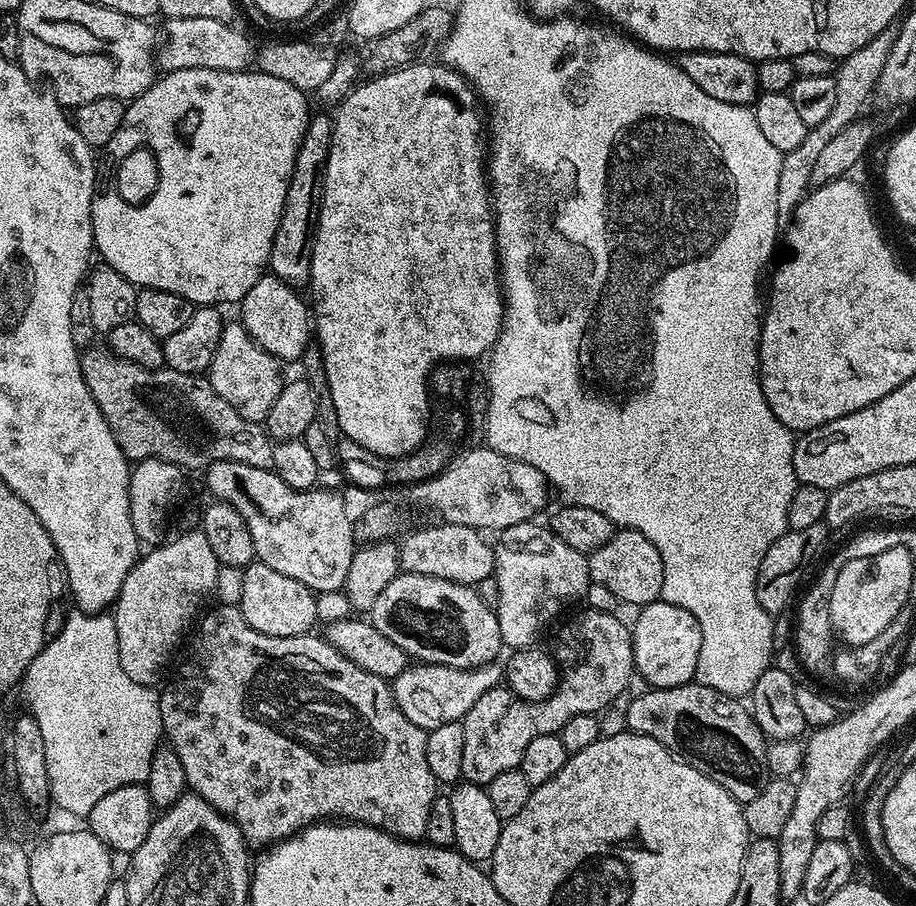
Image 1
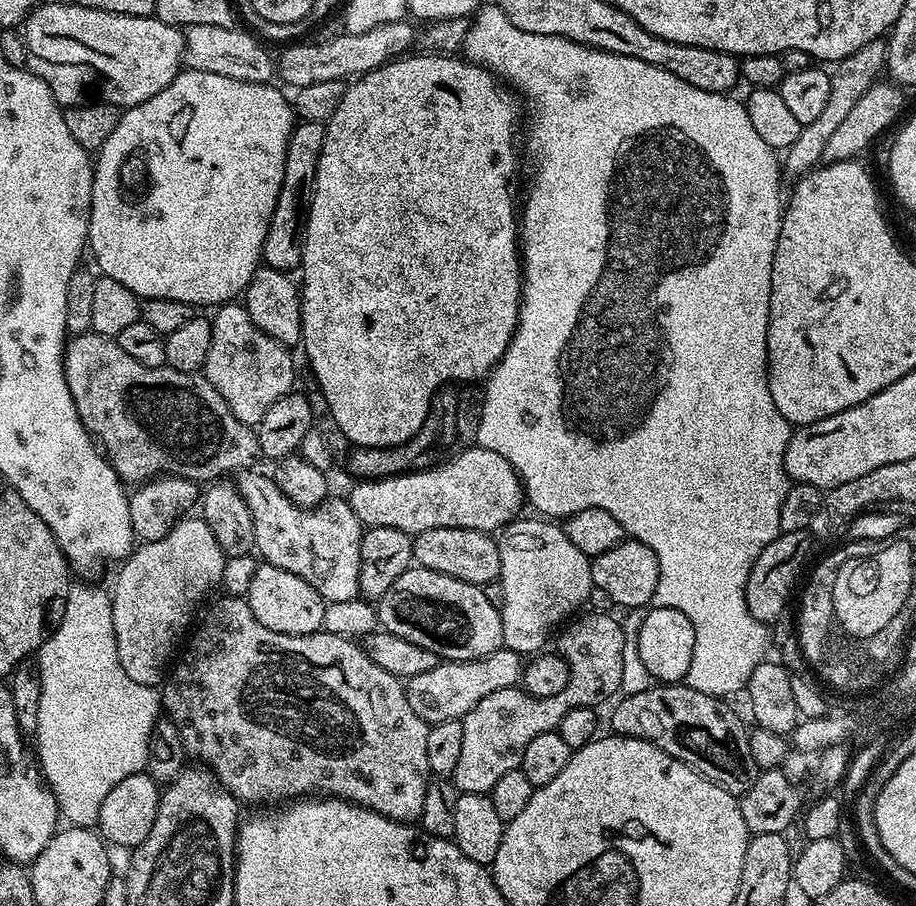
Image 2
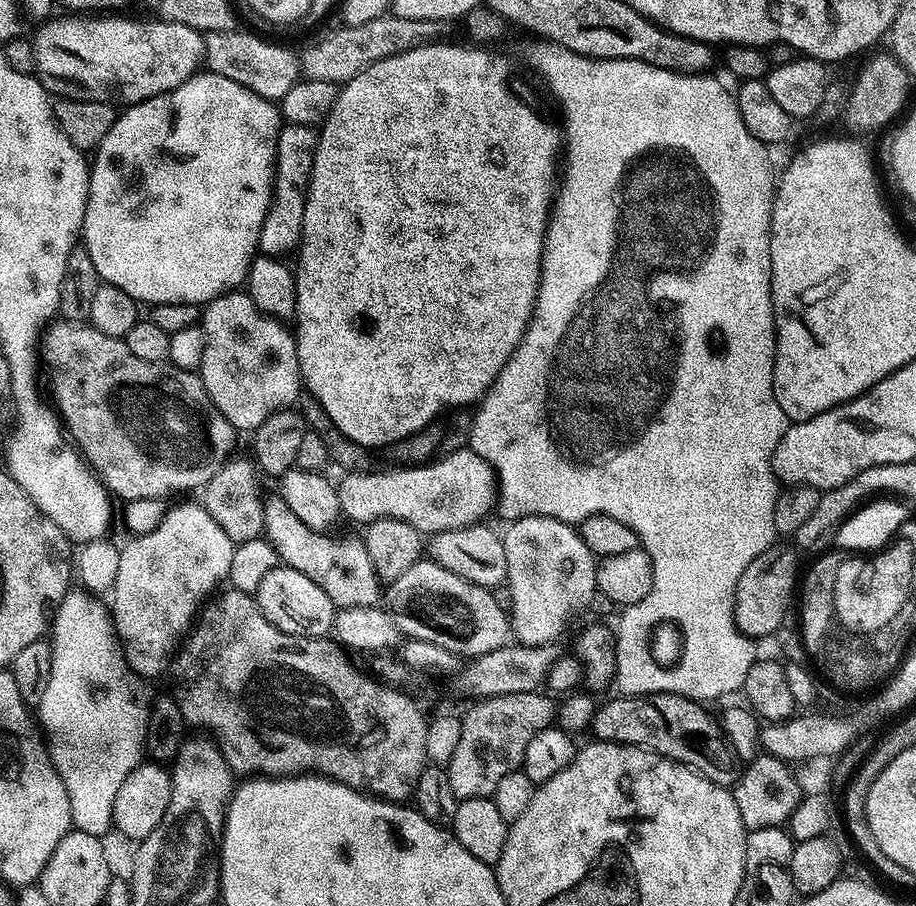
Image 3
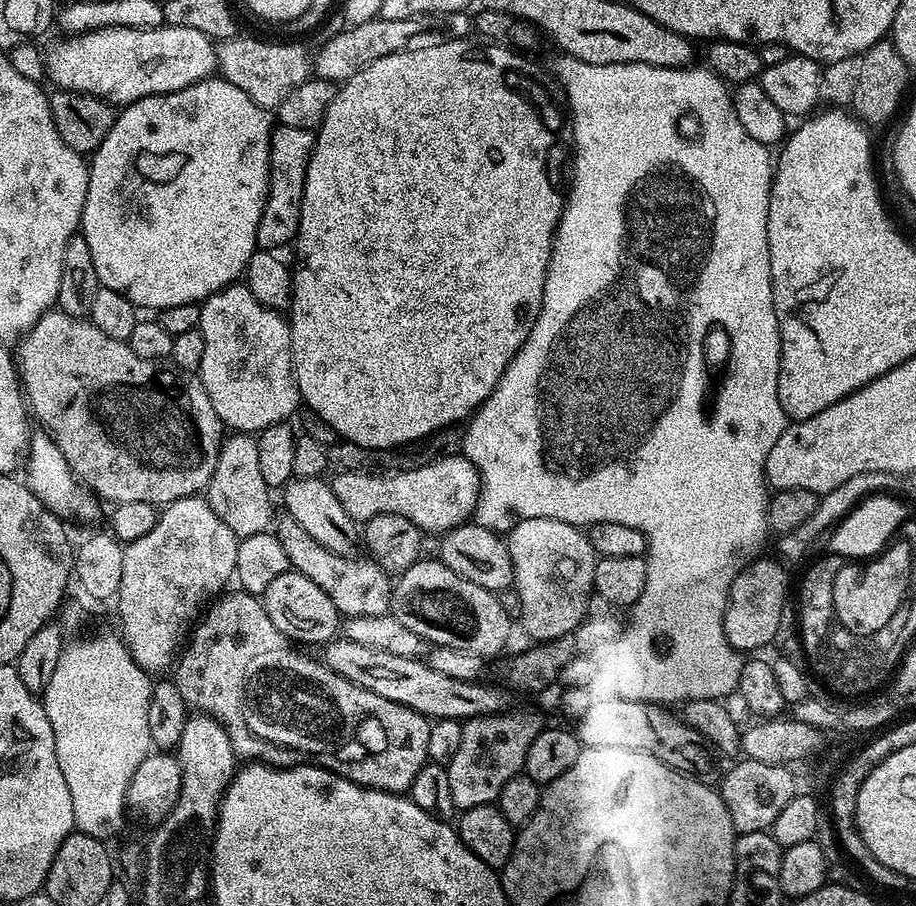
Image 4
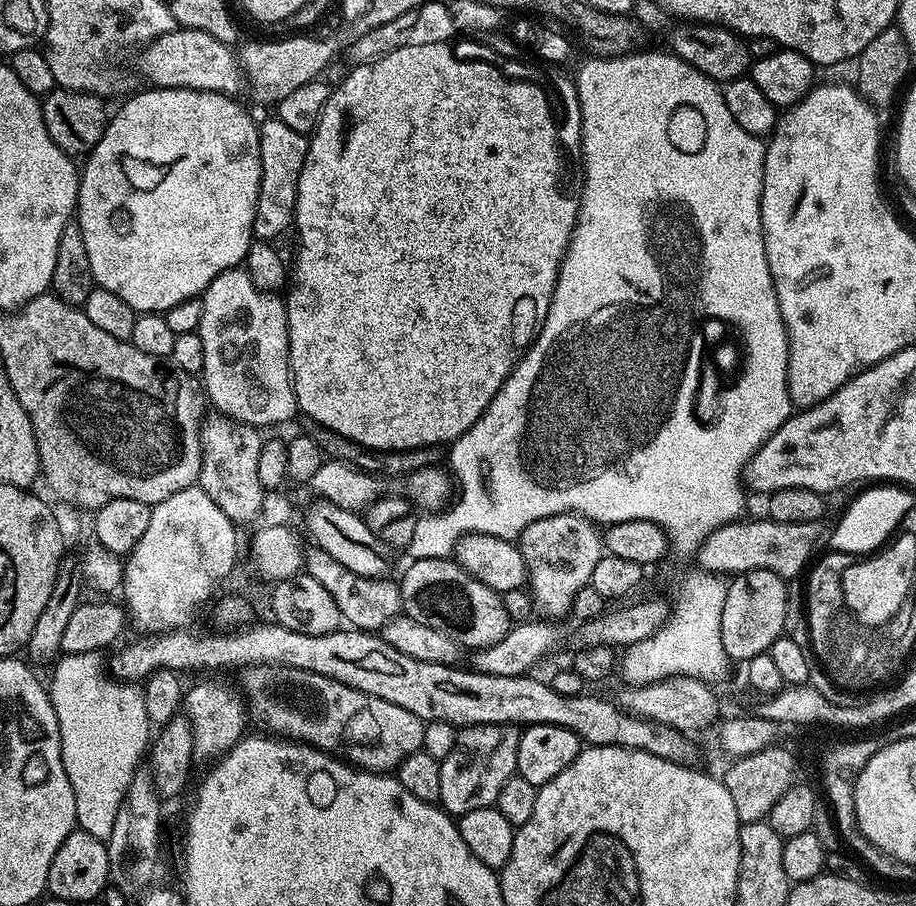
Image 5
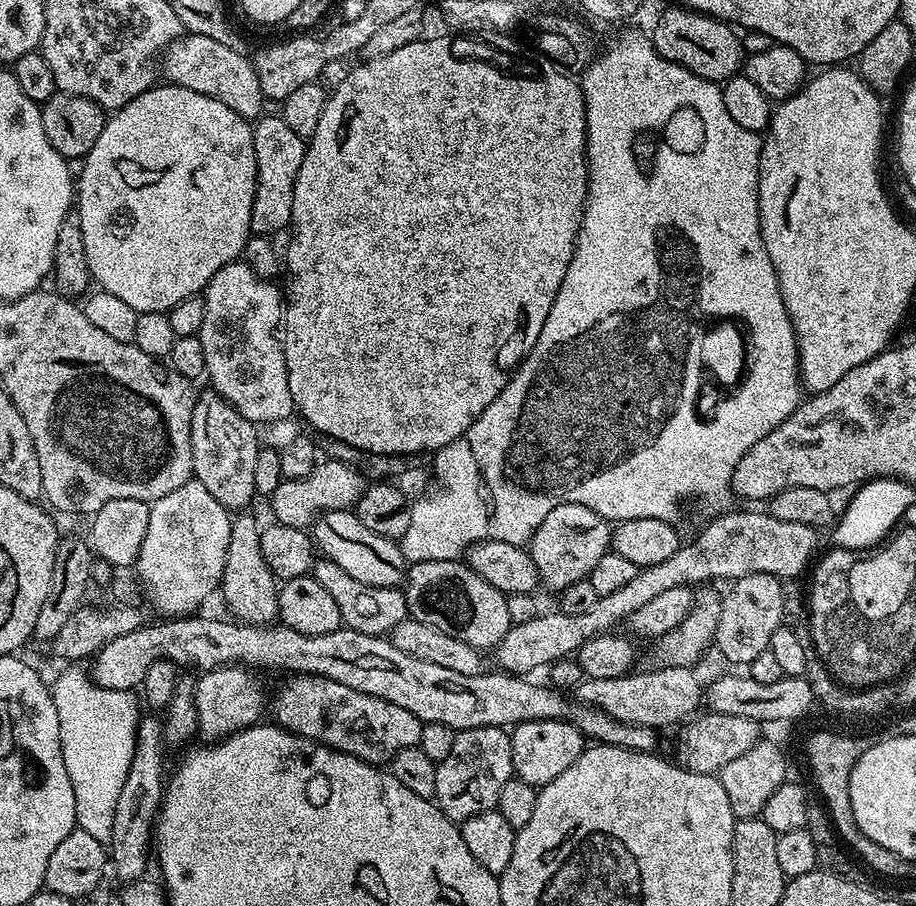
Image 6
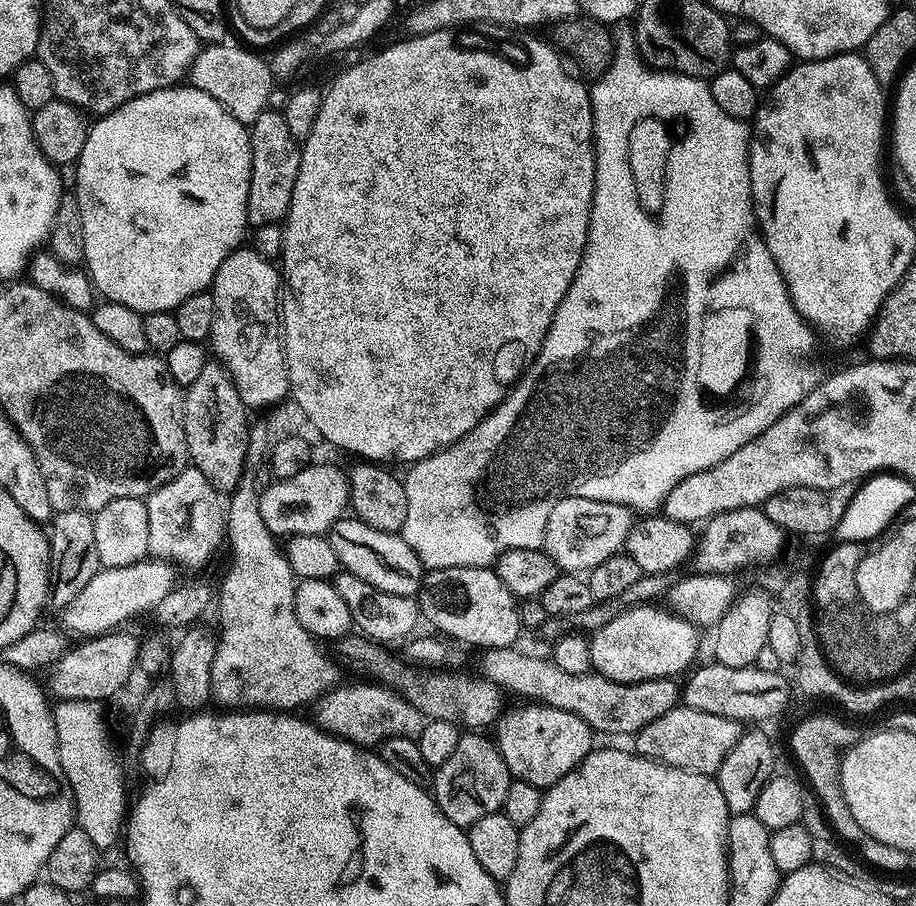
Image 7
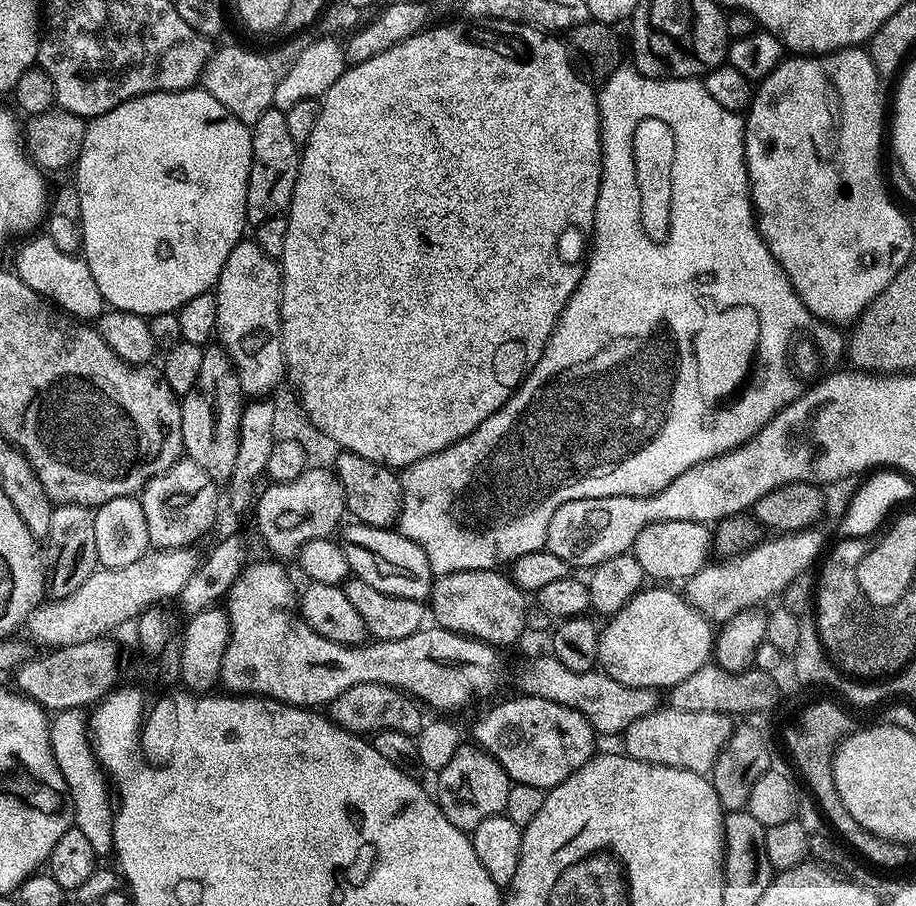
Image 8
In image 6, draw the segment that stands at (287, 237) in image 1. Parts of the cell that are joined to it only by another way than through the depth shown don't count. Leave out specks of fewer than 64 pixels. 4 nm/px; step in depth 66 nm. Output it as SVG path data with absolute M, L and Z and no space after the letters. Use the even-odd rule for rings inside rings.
M264 114L252 124L252 137L254 138L254 154L256 155L256 189L254 202L250 210L250 226L257 236L275 237L275 232L280 232L289 227L294 214L294 182L298 178L298 170L302 170L302 158L306 147L305 137L294 134L290 126L278 114Z

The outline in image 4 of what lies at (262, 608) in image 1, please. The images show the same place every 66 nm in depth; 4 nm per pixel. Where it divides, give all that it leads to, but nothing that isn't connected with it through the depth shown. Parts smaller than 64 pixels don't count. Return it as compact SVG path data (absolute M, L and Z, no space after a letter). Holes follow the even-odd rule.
M289 570L278 574L262 593L262 603L266 614L272 617L276 629L289 640L301 645L323 646L328 641L337 639L341 631L342 617L334 602L330 602L330 598L322 594L322 586L314 586L310 578L302 576L298 571Z

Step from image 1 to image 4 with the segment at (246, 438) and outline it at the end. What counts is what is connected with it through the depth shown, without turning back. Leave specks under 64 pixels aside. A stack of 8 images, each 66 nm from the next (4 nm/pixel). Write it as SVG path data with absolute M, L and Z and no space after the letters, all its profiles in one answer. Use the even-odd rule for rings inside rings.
M59 310L43 312L36 325L24 333L18 347L20 387L31 415L48 427L47 435L60 447L77 480L94 490L101 501L167 506L182 496L194 496L207 489L226 429L214 414L199 375L138 358L125 341L102 334L91 320Z

